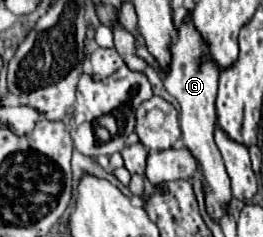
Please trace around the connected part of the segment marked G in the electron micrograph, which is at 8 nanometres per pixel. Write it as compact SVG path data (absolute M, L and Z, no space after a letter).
M185 21L177 33L177 39L173 41L171 47L171 67L169 73L163 75L165 89L179 101L181 113L179 113L179 123L181 123L181 141L183 147L191 151L191 155L199 161L199 169L203 173L203 193L205 193L205 207L211 219L221 221L221 217L227 213L229 201L233 199L231 195L231 179L227 177L221 153L215 145L215 127L217 127L217 117L215 117L215 93L217 93L217 79L219 71L213 65L213 61L207 55L207 47L193 27L191 21Z

